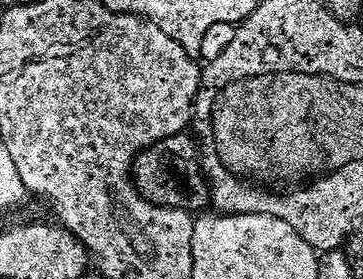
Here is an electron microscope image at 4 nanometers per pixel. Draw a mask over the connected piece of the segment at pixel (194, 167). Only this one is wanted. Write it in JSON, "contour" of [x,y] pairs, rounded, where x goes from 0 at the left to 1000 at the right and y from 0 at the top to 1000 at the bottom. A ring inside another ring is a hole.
{"contour":[[[518,473],[496,477],[493,484],[449,498],[438,513],[427,513],[416,527],[397,534],[397,541],[366,573],[361,645],[369,670],[377,674],[377,695],[394,713],[405,713],[416,731],[435,735],[452,749],[504,749],[515,763],[543,771],[579,746],[581,681],[573,645],[554,602],[545,509],[534,502],[529,487],[521,495],[521,487],[523,480]]]}

